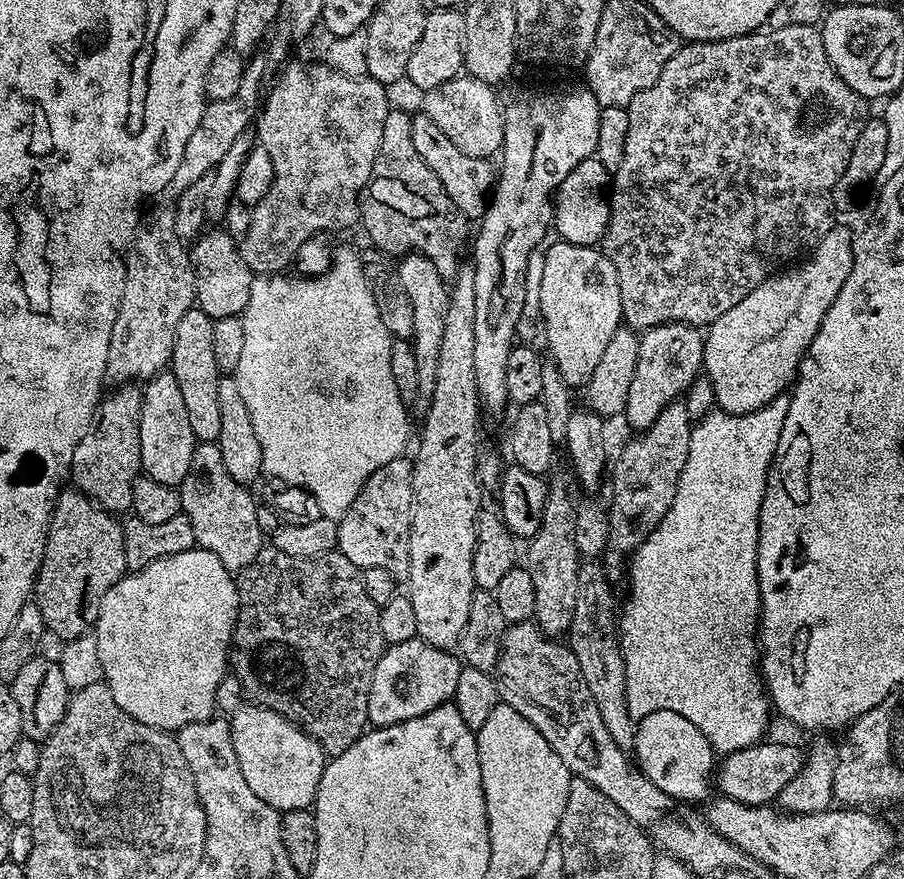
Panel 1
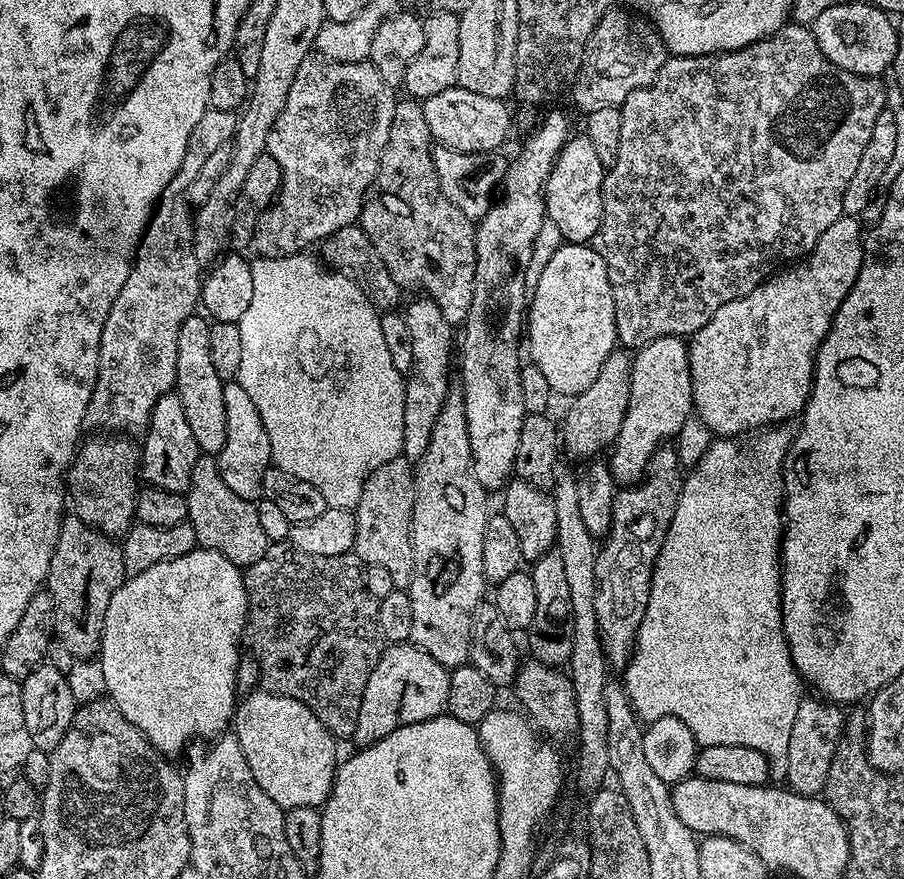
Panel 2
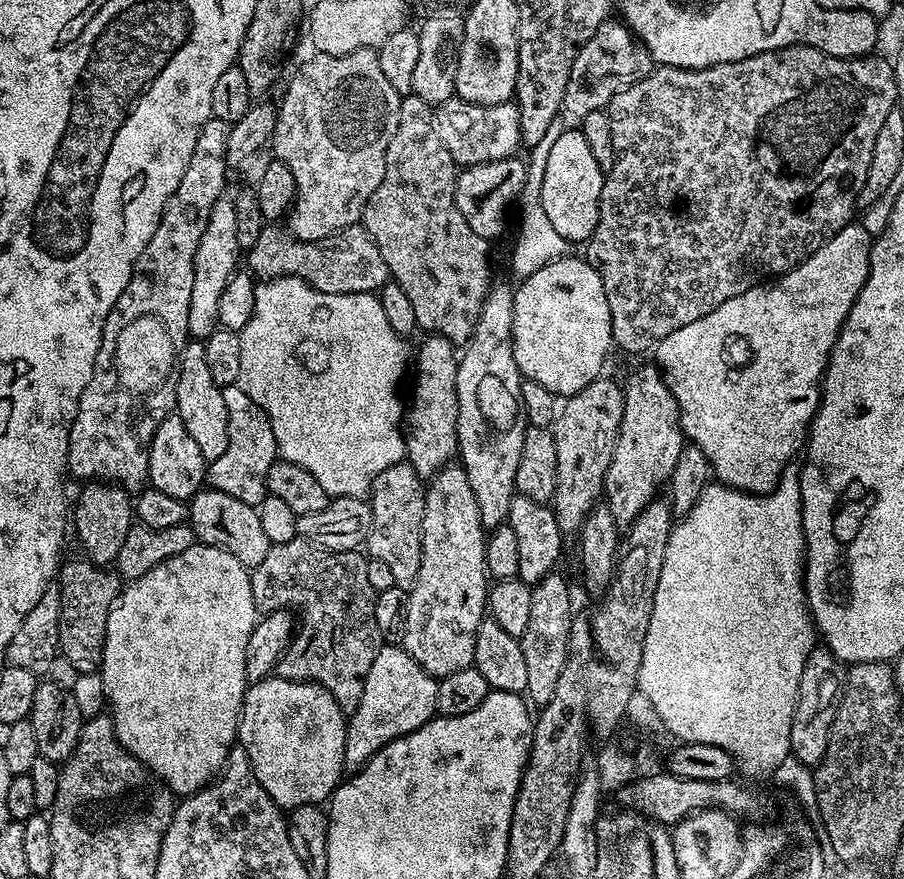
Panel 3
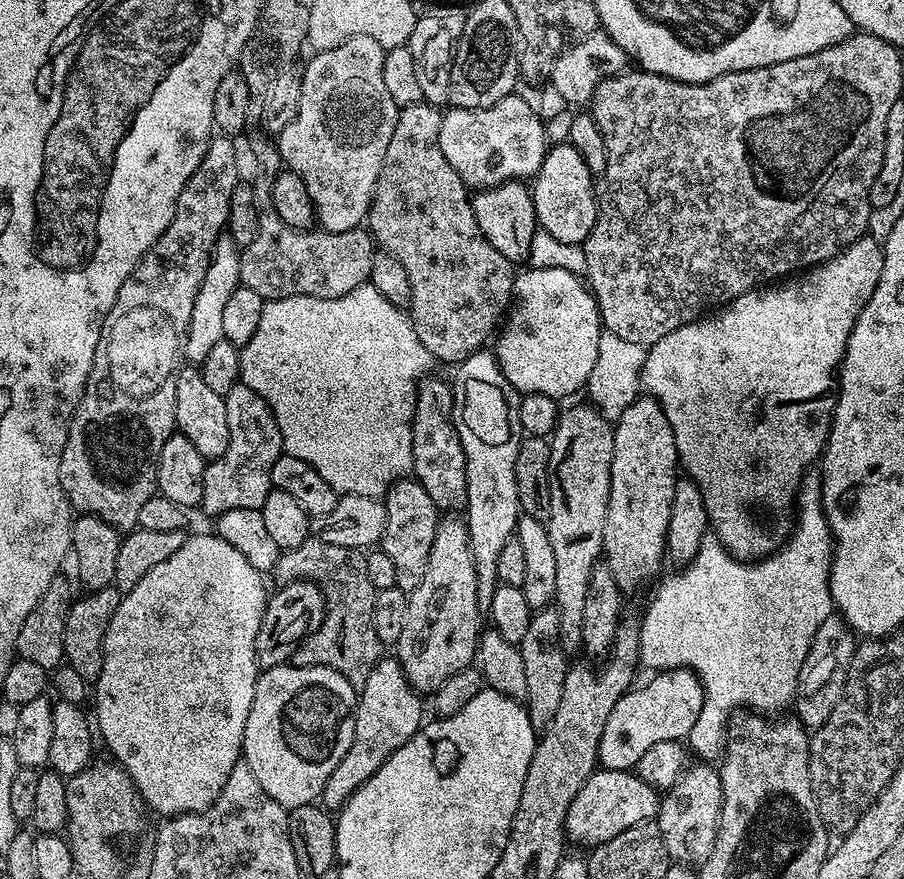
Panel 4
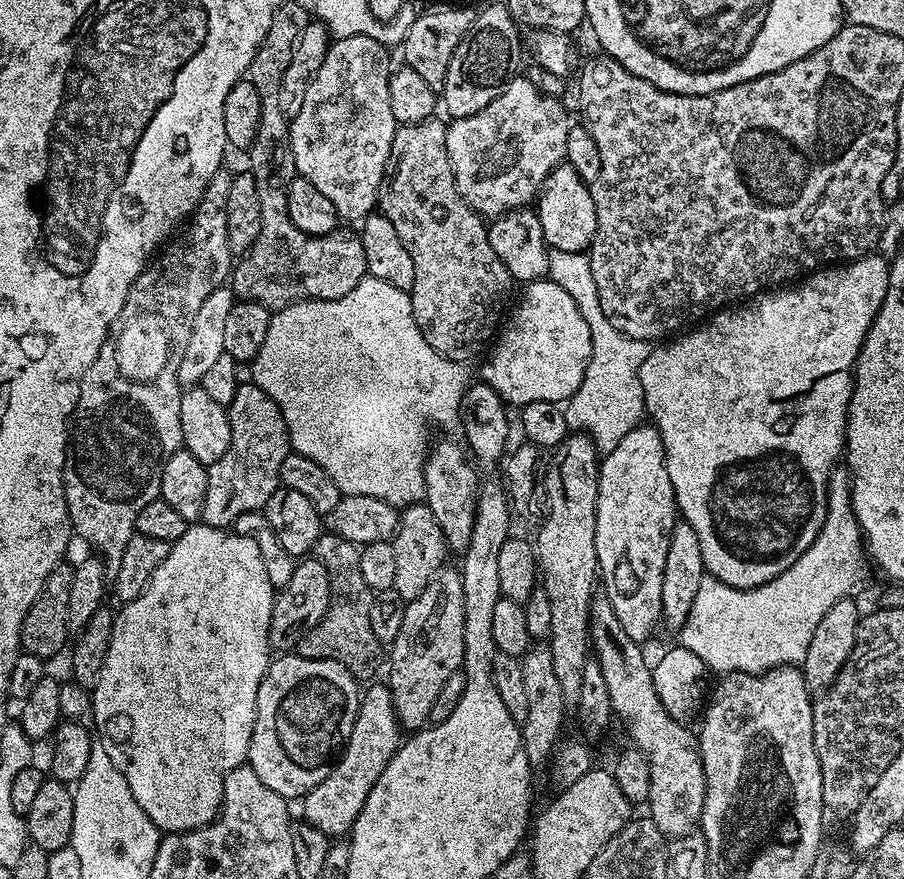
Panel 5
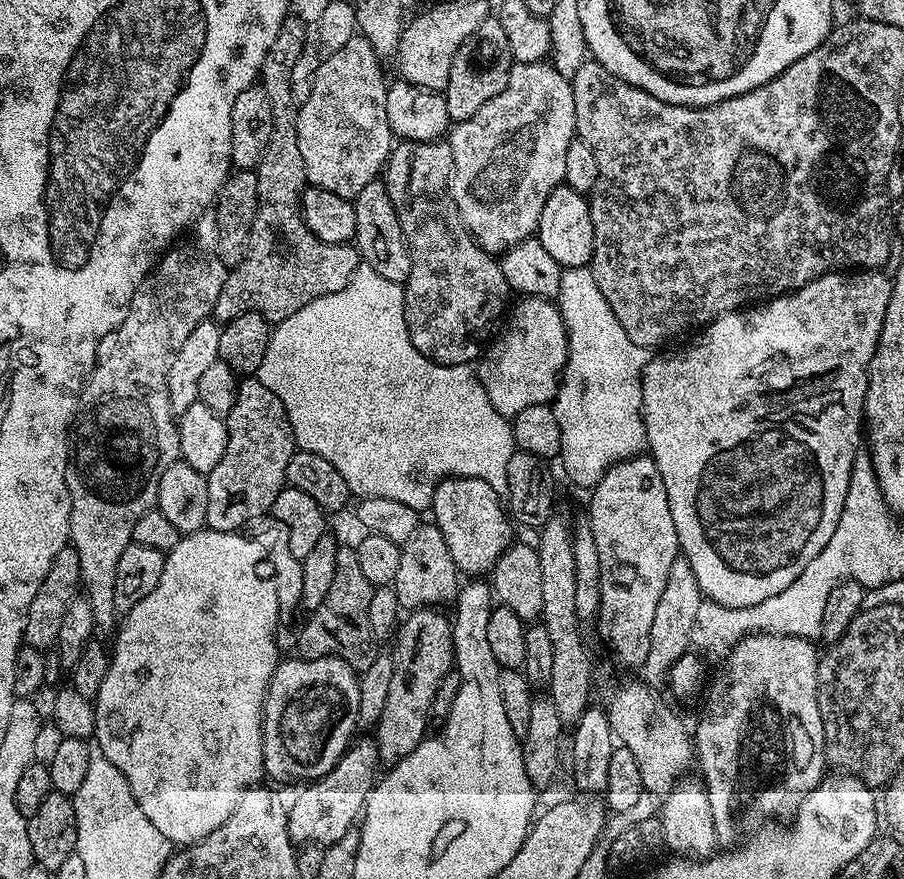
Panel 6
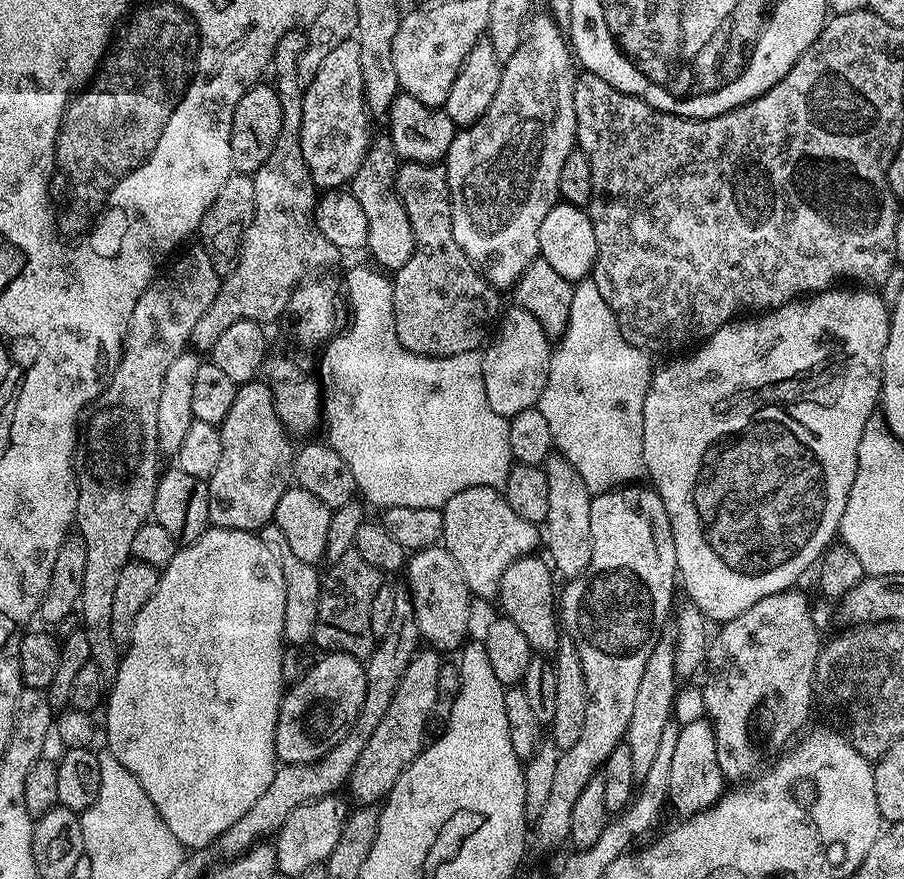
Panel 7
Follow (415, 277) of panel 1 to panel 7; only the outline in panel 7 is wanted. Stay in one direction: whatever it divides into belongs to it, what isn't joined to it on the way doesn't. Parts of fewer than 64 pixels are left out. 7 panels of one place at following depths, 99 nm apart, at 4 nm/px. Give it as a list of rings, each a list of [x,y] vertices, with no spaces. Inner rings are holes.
[[[470,486],[466,490],[462,490],[458,494],[454,494],[454,498],[450,498],[450,502],[446,502],[443,506],[444,514],[444,534],[442,537],[443,547],[454,558],[454,563],[458,565],[458,570],[462,570],[462,579],[466,581],[466,586],[472,591],[473,597],[488,600],[497,595],[500,590],[500,579],[506,570],[506,566],[510,566],[510,562],[514,562],[523,556],[531,556],[539,549],[542,544],[542,532],[537,525],[526,522],[526,518],[514,514],[514,510],[510,510],[508,501],[497,489],[487,488],[486,486]]]

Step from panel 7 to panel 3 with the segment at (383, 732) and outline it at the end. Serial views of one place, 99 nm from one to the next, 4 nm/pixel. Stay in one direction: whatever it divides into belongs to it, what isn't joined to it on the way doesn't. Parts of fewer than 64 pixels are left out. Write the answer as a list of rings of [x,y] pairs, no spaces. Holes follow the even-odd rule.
[[[452,462],[440,469],[435,476],[427,481],[424,489],[424,513],[422,514],[422,566],[418,570],[418,578],[414,586],[408,592],[408,609],[406,610],[406,630],[402,647],[408,651],[410,658],[414,658],[422,667],[434,677],[449,676],[454,674],[454,670],[473,667],[474,642],[476,641],[476,631],[478,626],[486,618],[486,605],[488,602],[488,590],[490,587],[490,577],[488,570],[484,566],[484,542],[486,539],[486,529],[480,525],[480,515],[478,514],[478,502],[474,498],[474,490],[470,490],[470,482],[466,478],[463,467],[459,463]]]

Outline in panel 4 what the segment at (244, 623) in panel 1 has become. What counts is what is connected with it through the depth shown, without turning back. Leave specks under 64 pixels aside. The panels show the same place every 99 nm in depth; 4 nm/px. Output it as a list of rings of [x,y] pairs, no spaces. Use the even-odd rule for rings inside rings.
[[[309,538],[296,549],[281,551],[274,575],[280,582],[313,580],[324,595],[322,626],[296,647],[291,663],[338,670],[353,688],[363,688],[366,678],[370,678],[370,670],[382,659],[382,645],[378,634],[374,634],[374,598],[378,589],[370,582],[370,574],[366,574],[365,553],[359,548],[334,546]]]

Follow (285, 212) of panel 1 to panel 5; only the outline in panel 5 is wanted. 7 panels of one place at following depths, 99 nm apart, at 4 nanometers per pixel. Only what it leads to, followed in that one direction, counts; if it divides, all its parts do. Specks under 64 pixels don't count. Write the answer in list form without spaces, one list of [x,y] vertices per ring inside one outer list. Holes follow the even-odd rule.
[[[365,36],[333,39],[328,45],[326,58],[318,66],[318,74],[306,86],[306,98],[302,110],[291,117],[288,125],[290,150],[294,154],[294,166],[306,182],[314,182],[334,205],[341,221],[363,221],[377,207],[380,186],[384,183],[386,162],[390,158],[390,142],[398,127],[394,110],[390,110],[389,49],[382,42]]]

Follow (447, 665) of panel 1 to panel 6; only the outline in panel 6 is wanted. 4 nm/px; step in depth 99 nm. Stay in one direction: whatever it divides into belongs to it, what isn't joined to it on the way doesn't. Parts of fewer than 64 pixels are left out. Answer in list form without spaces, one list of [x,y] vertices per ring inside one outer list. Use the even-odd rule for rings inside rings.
[[[357,739],[345,752],[344,757],[328,773],[303,785],[304,788],[288,809],[288,833],[293,845],[318,844],[327,846],[338,842],[346,830],[350,830],[361,819],[372,786],[378,779],[375,764],[381,763],[375,739]]]

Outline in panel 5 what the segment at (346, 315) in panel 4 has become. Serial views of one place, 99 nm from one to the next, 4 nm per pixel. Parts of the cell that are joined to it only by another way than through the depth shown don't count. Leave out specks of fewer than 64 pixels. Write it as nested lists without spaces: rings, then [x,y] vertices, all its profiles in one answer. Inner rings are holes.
[[[365,274],[362,282],[358,282],[358,286],[354,286],[354,290],[350,290],[350,294],[346,294],[342,298],[334,298],[333,300],[303,300],[297,304],[291,304],[285,308],[272,312],[272,321],[270,322],[270,330],[266,330],[266,338],[262,342],[262,350],[258,350],[258,354],[250,362],[252,368],[251,383],[257,384],[262,390],[266,390],[266,394],[270,394],[270,398],[274,398],[274,402],[278,402],[278,410],[282,410],[282,418],[288,427],[288,443],[291,451],[302,454],[306,458],[310,458],[310,462],[318,462],[318,466],[322,466],[322,470],[326,470],[326,474],[330,474],[330,478],[334,478],[334,482],[338,486],[341,494],[346,496],[369,496],[370,498],[382,498],[388,504],[397,506],[407,506],[409,504],[419,504],[425,499],[426,489],[424,487],[424,462],[430,451],[430,439],[428,440],[428,431],[431,430],[432,424],[444,428],[447,424],[452,424],[461,419],[464,406],[464,396],[469,390],[470,379],[468,380],[468,372],[463,363],[459,360],[448,360],[442,354],[438,354],[434,350],[434,346],[430,346],[430,342],[426,342],[426,338],[422,338],[422,330],[418,330],[418,322],[414,318],[414,310],[412,309],[412,297],[407,292],[398,290],[398,286],[390,286],[390,282],[382,282],[382,278],[374,278]]]

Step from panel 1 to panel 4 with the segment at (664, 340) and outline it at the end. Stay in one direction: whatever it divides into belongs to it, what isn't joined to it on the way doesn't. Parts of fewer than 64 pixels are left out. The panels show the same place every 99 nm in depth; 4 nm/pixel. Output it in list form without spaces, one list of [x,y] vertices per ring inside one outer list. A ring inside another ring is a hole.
[[[647,394],[637,396],[633,404],[626,406],[626,410],[615,421],[612,437],[614,458],[610,466],[610,494],[602,556],[610,566],[614,582],[621,593],[628,594],[646,587],[648,583],[651,585],[661,575],[660,563],[665,563],[666,560],[664,543],[670,526],[670,506],[674,506],[674,486],[678,479],[678,457],[674,430],[670,430],[670,422],[666,422],[662,406],[653,396]]]

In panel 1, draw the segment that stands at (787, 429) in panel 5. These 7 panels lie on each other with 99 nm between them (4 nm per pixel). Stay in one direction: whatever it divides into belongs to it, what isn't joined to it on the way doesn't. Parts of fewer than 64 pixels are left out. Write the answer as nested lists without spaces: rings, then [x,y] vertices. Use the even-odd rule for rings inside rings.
[[[840,226],[832,227],[812,249],[807,259],[800,262],[805,264],[797,263],[769,276],[754,290],[750,290],[750,294],[746,294],[746,298],[742,298],[738,306],[726,310],[722,318],[707,325],[702,372],[710,378],[716,399],[715,407],[719,411],[741,416],[766,406],[791,389],[800,370],[800,360],[806,354],[810,342],[814,342],[814,334],[818,334],[818,326],[826,310],[834,306],[838,290],[842,290],[842,285],[850,275],[853,243],[854,232]]]

